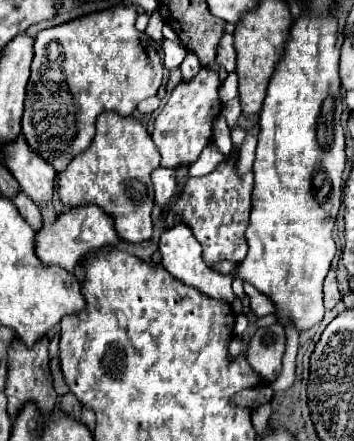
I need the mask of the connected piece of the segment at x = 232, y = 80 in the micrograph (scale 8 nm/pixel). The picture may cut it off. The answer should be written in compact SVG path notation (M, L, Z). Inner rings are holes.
M231 72L227 76L227 80L221 84L221 100L223 102L229 102L231 98L235 98L238 95L238 76L236 72Z

